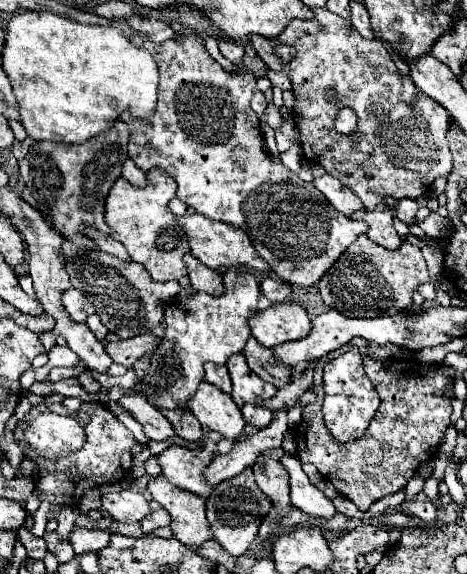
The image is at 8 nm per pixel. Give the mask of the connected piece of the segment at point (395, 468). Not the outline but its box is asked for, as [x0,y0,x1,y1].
[295,349,451,511]

